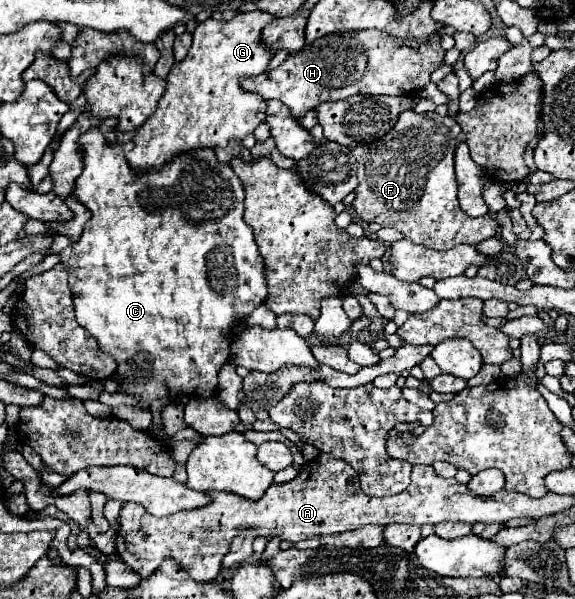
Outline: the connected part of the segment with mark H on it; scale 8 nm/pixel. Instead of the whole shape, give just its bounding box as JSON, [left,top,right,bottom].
[241,29,445,119]

